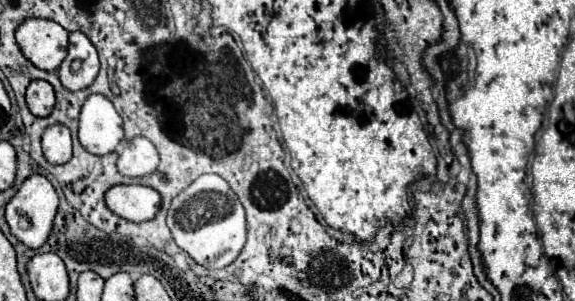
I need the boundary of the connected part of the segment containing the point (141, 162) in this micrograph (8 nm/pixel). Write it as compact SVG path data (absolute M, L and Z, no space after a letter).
M135 137L125 141L119 149L117 169L125 177L143 177L155 171L159 165L159 155L153 143L145 137Z

